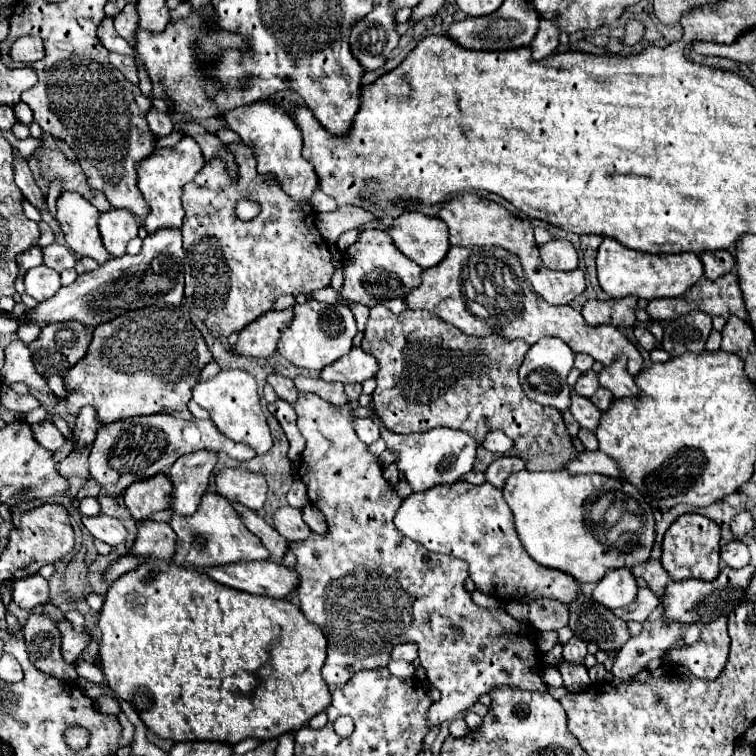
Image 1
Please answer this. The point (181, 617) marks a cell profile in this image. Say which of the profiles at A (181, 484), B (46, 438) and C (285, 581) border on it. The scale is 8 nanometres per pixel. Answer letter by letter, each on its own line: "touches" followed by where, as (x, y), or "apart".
A: apart
B: apart
C: touches (243, 590)

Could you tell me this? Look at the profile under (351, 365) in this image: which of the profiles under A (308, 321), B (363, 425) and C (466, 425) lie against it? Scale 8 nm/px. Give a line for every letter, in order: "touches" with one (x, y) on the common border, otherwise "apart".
A: touches (337, 359)
B: apart
C: touches (373, 356)

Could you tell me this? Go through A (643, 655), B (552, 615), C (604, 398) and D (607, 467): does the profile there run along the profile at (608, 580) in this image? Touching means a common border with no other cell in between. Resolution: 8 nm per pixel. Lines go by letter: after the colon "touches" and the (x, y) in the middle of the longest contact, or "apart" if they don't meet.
A: apart
B: apart
C: apart
D: apart

